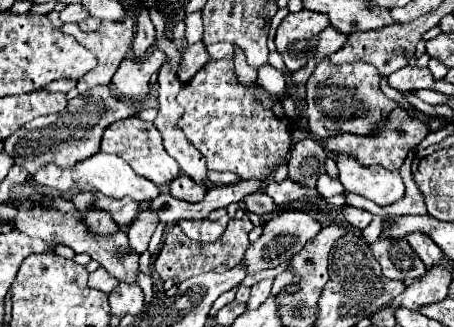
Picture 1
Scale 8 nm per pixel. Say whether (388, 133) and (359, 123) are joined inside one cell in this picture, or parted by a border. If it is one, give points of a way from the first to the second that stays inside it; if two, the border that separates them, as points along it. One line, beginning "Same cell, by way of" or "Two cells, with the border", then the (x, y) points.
Two cells, with the border (335, 136), (341, 134), (369, 136), (369, 134), (374, 133), (379, 128), (379, 124), (388, 120), (391, 112), (394, 112), (394, 109), (397, 107)

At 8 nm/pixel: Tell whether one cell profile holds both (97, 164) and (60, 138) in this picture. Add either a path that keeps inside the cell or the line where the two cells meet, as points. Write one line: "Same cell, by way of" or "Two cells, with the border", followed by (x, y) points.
Two cells, with the border (31, 176), (34, 176), (38, 169), (50, 163), (63, 168), (73, 167), (101, 150)

